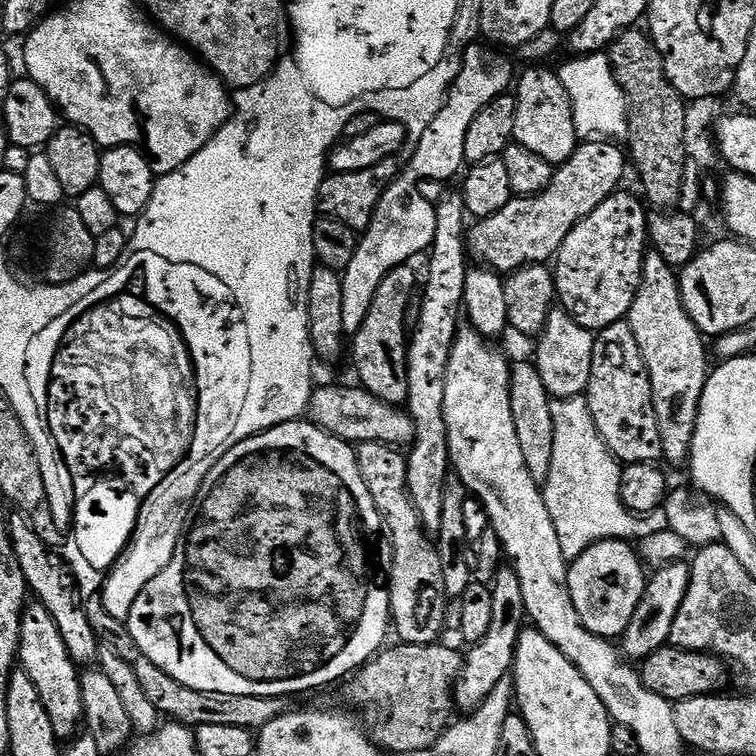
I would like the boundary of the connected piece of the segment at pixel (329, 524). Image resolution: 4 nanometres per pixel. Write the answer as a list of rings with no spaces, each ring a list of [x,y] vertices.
[[[291,420],[289,424],[280,424],[276,428],[260,432],[257,436],[251,436],[242,442],[238,442],[229,452],[223,452],[217,458],[216,464],[208,471],[206,478],[201,482],[196,501],[192,504],[191,510],[188,511],[188,521],[184,523],[184,533],[180,535],[180,541],[174,550],[171,562],[140,591],[126,623],[134,642],[142,650],[142,654],[146,654],[146,658],[150,658],[150,662],[154,662],[154,666],[162,666],[162,670],[166,670],[166,674],[170,674],[170,678],[178,678],[178,682],[182,682],[182,686],[190,686],[194,690],[210,690],[214,694],[254,694],[255,696],[287,697],[288,692],[312,692],[315,688],[324,688],[327,684],[334,683],[335,680],[342,679],[341,681],[343,681],[345,678],[351,677],[353,673],[363,668],[377,652],[385,647],[386,641],[384,639],[387,638],[388,632],[390,636],[389,587],[390,580],[386,575],[386,532],[382,527],[378,510],[374,506],[374,498],[370,494],[366,482],[362,482],[362,474],[356,465],[356,448],[351,444],[347,444],[345,440],[339,440],[336,436],[331,436],[329,432],[323,432],[317,424]]]

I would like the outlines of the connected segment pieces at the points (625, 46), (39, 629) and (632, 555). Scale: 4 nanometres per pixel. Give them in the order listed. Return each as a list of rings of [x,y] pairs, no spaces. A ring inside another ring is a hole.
[[[629,30],[619,36],[612,44],[611,48],[607,49],[606,55],[612,64],[612,71],[616,74],[616,81],[618,86],[622,86],[624,96],[628,100],[628,139],[626,141],[627,151],[630,153],[630,160],[636,163],[636,172],[640,175],[640,184],[644,187],[643,195],[646,197],[647,203],[656,210],[672,210],[677,207],[676,204],[680,200],[680,195],[684,192],[684,162],[689,159],[687,146],[684,144],[686,138],[686,110],[687,103],[683,96],[678,94],[678,90],[674,90],[674,86],[666,78],[666,70],[664,69],[664,59],[660,57],[660,51],[657,50],[656,45],[652,43],[651,39],[643,31]]]
[[[38,602],[29,603],[20,613],[18,664],[34,681],[34,687],[42,697],[42,706],[46,706],[46,714],[50,714],[50,726],[54,726],[56,739],[71,741],[81,731],[84,722],[81,669],[70,658],[70,650],[66,650],[66,642],[62,642],[62,634],[54,618],[50,618],[50,610]]]
[[[603,540],[590,546],[577,560],[571,561],[568,570],[570,598],[574,602],[574,610],[578,610],[578,618],[582,618],[582,626],[586,626],[590,634],[605,638],[623,637],[624,631],[628,629],[628,623],[634,618],[634,610],[638,610],[638,602],[644,593],[645,583],[645,565],[637,549],[627,540]]]

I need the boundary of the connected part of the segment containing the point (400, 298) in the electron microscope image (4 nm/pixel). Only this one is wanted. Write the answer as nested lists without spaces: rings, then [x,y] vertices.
[[[411,263],[398,266],[382,278],[382,286],[378,286],[378,294],[374,294],[374,306],[370,306],[370,314],[366,314],[366,322],[351,337],[350,356],[352,364],[360,375],[359,383],[370,394],[382,398],[397,406],[408,403],[408,341],[409,333],[404,332],[404,311],[408,303],[413,303],[414,293],[418,288],[418,276]]]

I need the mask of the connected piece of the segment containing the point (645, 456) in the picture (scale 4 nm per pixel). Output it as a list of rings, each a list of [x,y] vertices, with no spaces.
[[[623,319],[595,333],[595,338],[592,377],[586,393],[594,426],[621,465],[657,463],[664,454],[662,434],[658,434],[650,378],[634,330]]]

